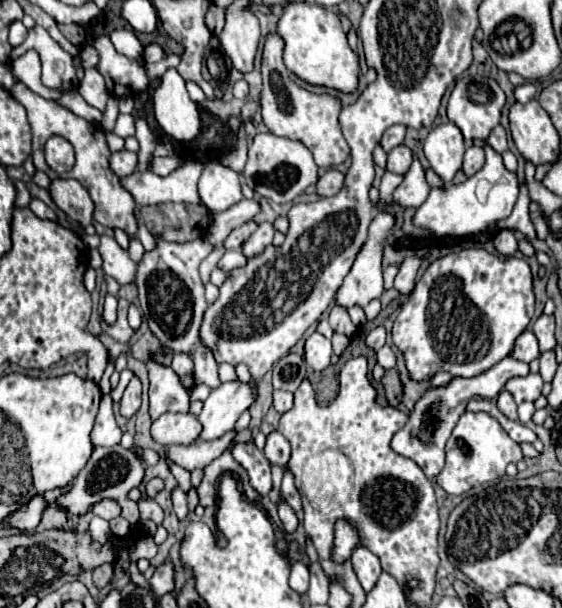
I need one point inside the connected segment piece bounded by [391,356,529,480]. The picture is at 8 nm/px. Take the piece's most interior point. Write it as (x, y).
(422, 439)

